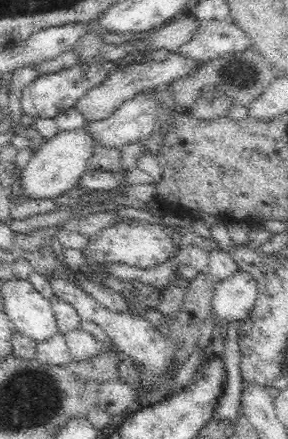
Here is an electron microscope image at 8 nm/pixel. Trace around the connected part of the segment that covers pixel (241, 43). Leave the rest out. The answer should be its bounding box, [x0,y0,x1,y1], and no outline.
[178,19,253,62]

